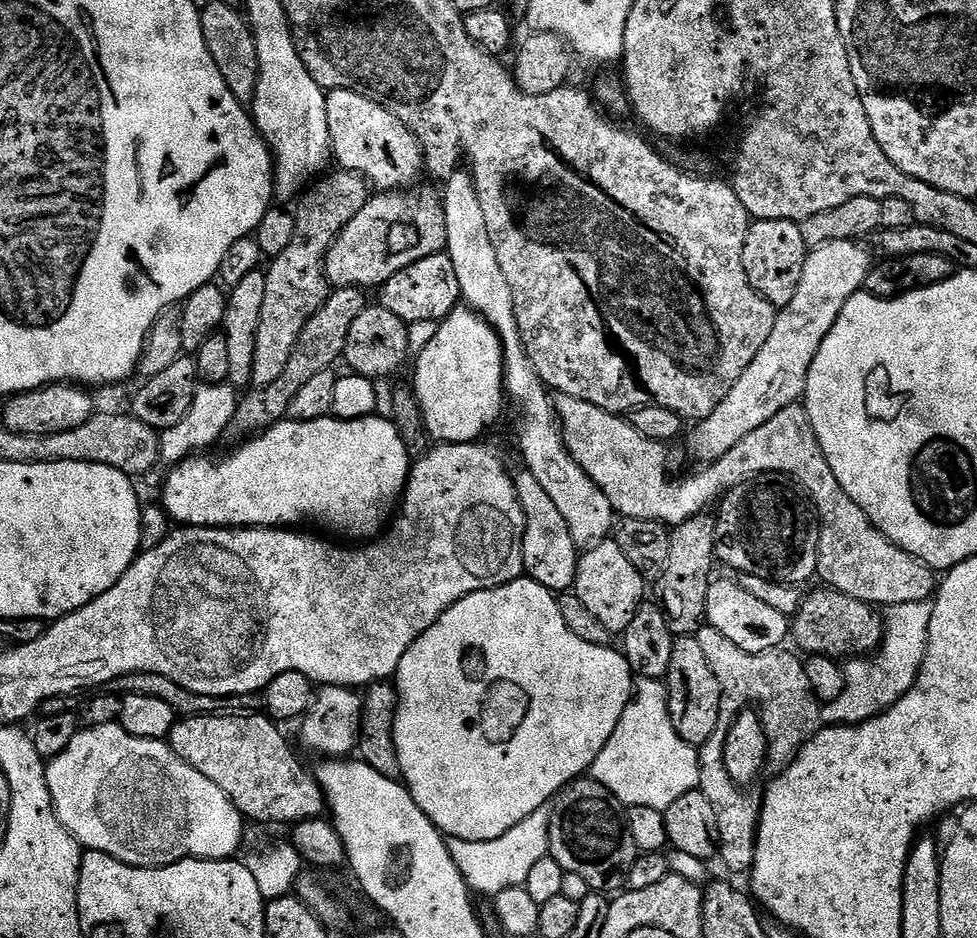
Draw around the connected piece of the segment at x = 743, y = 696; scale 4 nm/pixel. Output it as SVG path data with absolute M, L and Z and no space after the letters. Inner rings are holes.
M711 626L701 627L700 631L695 633L695 638L706 654L706 662L710 662L710 670L714 670L714 678L718 678L723 719L732 722L749 706L759 709L767 739L770 741L771 755L776 755L777 769L787 768L797 752L800 752L804 744L810 742L822 727L822 701L814 694L810 678L806 678L801 657L791 656L784 652L785 650L747 652L734 646L730 638L718 634L718 630Z

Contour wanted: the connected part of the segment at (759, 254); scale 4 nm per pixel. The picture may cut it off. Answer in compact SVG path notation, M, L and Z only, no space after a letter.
M752 220L742 250L742 266L746 266L746 278L750 278L750 286L754 286L754 290L758 290L766 302L783 310L794 299L798 282L802 282L802 270L806 266L809 251L797 221Z

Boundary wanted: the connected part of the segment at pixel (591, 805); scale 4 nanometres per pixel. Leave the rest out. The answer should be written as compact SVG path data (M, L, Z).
M573 780L551 801L548 850L564 872L578 874L591 891L616 894L628 883L638 849L630 834L626 805L597 780Z

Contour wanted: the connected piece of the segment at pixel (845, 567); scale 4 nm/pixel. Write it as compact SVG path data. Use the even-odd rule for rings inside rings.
M557 395L554 403L566 450L572 455L574 462L578 462L578 466L582 466L582 470L586 470L586 474L594 478L602 494L610 498L610 506L616 511L617 517L658 520L675 526L695 516L705 515L711 509L708 508L711 504L712 507L719 505L720 501L742 482L769 474L790 476L807 493L816 509L820 521L816 570L819 579L824 579L823 583L827 587L842 594L850 594L850 598L858 598L858 602L866 602L873 606L891 606L933 599L938 587L937 573L918 558L906 554L906 550L894 546L894 542L890 542L886 534L882 534L882 530L872 525L862 506L858 506L858 502L854 502L854 498L850 498L850 494L842 490L842 482L834 478L834 470L830 470L830 462L826 462L826 454L822 454L822 446L818 446L818 434L814 434L814 426L810 426L810 414L804 409L803 403L797 402L786 406L786 410L778 410L778 414L770 418L770 422L758 426L754 434L746 434L746 438L742 438L742 442L738 442L738 446L731 448L721 460L705 463L693 476L676 481L668 480L669 449L657 440L638 434L631 419L602 410L590 402L582 402L582 398Z

